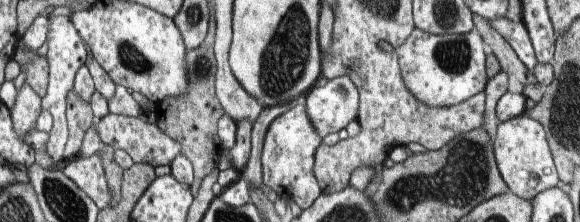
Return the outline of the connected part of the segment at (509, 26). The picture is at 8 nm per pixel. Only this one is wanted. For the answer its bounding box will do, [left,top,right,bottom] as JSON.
[489,18,537,70]

